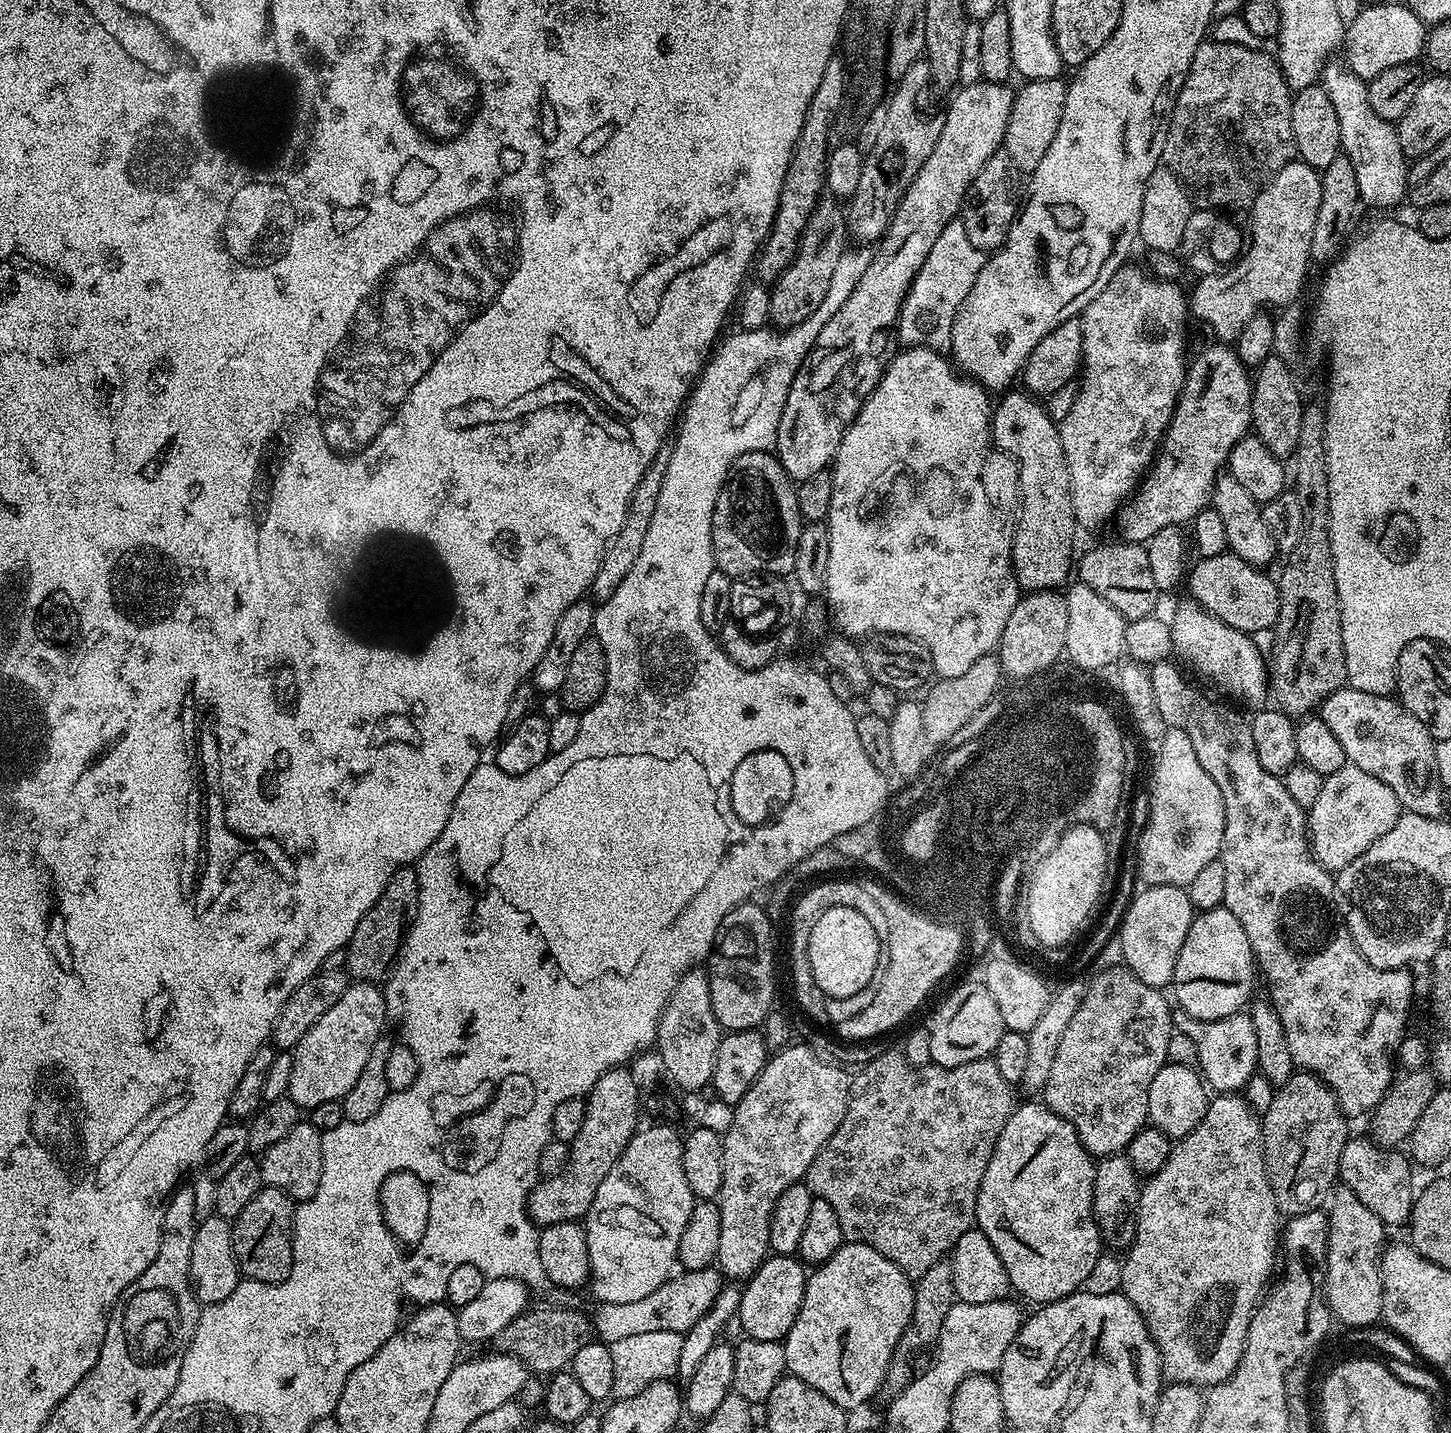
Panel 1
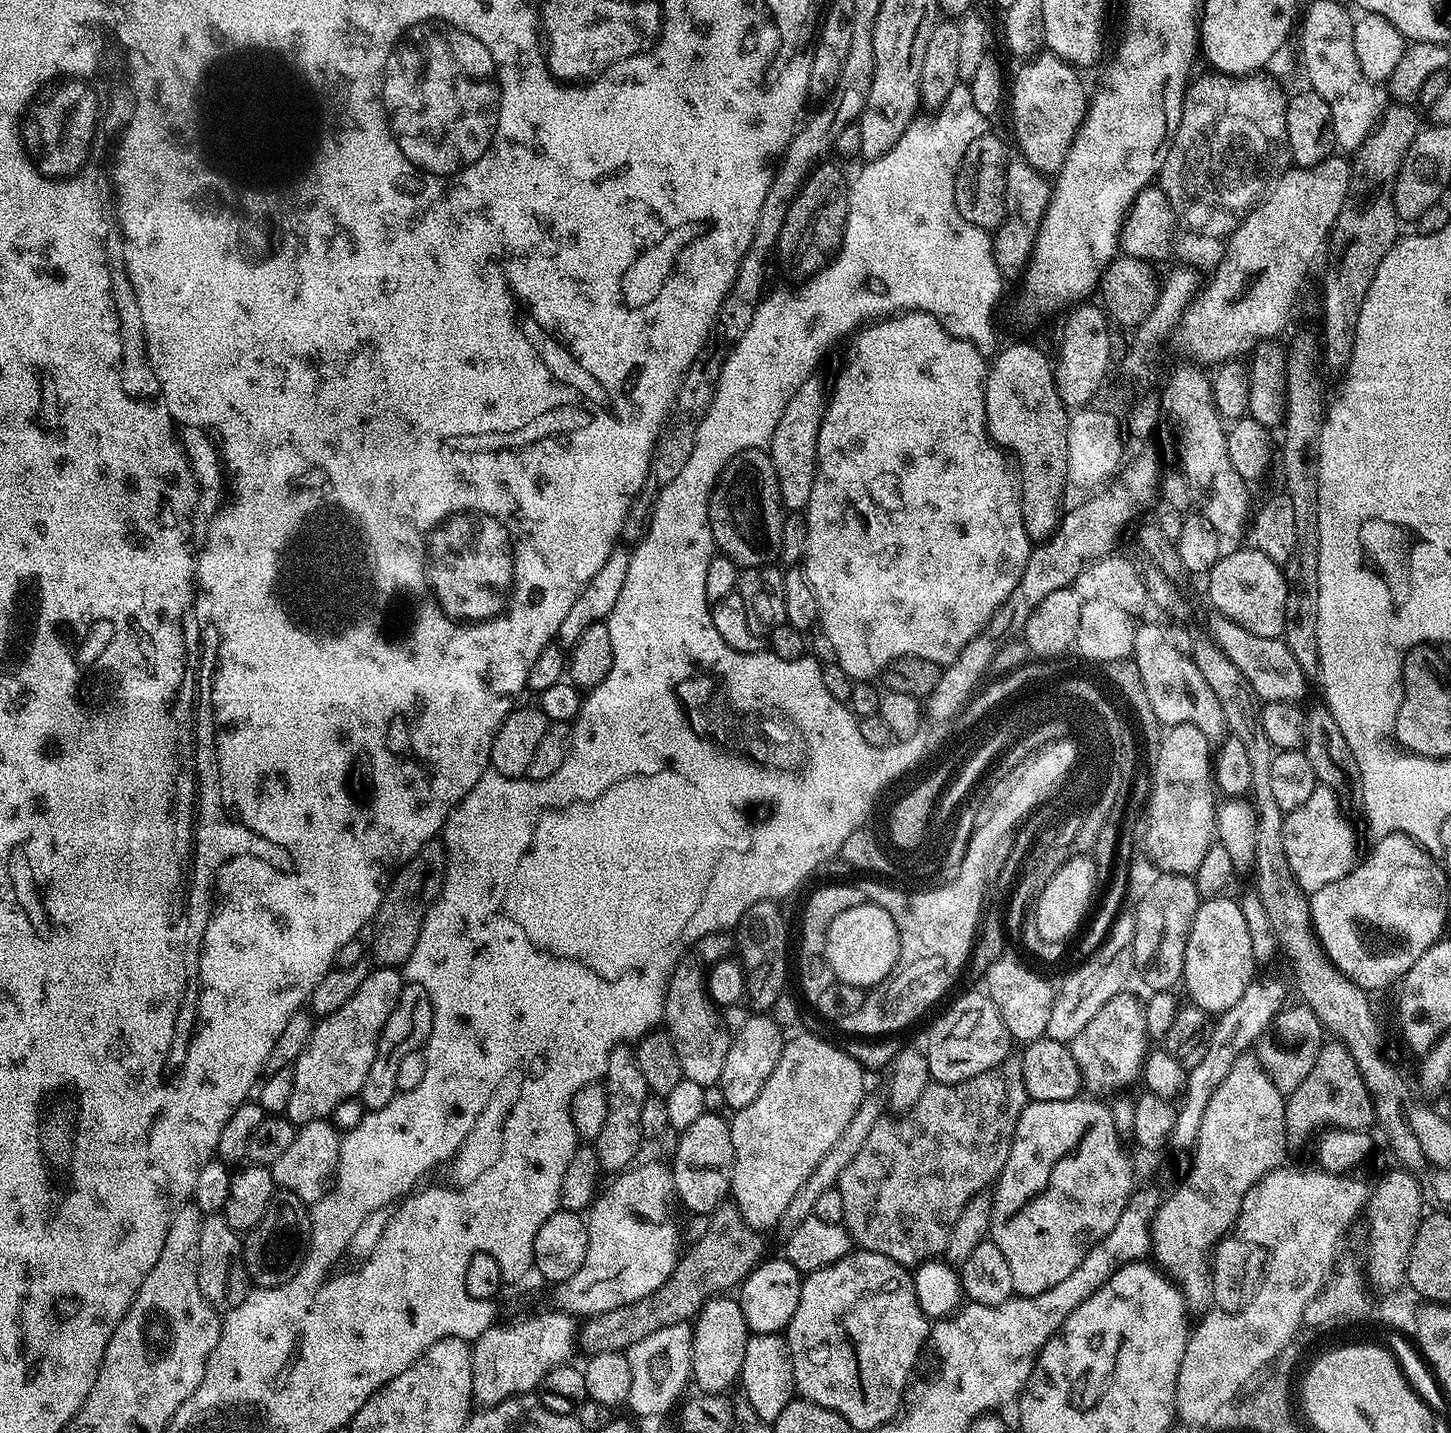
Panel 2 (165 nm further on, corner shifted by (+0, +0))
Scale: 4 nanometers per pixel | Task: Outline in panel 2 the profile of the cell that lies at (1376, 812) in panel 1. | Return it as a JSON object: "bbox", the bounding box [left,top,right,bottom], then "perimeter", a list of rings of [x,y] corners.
{"bbox":[1284,786,1358,894],"perimeter":[[[1317,786],[1298,810],[1284,816],[1286,857],[1298,886],[1307,894],[1342,878],[1358,863],[1356,832],[1340,809],[1341,797],[1331,788]]]}

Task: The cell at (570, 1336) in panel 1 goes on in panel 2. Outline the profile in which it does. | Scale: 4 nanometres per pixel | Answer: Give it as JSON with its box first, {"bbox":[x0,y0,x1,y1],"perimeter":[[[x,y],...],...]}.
{"bbox":[579,1203,765,1357],"perimeter":[[[735,1203],[719,1204],[709,1215],[706,1232],[693,1239],[688,1244],[689,1248],[687,1245],[683,1249],[673,1272],[662,1282],[662,1286],[658,1286],[640,1301],[618,1306],[617,1309],[597,1316],[589,1316],[579,1325],[579,1351],[581,1348],[585,1357],[607,1352],[627,1353],[634,1342],[654,1334],[654,1330],[695,1321],[707,1300],[735,1289],[752,1273],[765,1255],[764,1239],[761,1233],[745,1222]]]}

